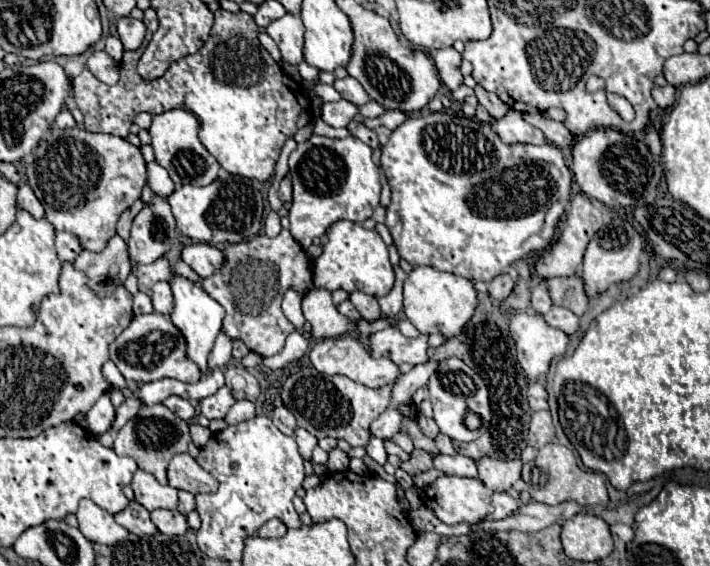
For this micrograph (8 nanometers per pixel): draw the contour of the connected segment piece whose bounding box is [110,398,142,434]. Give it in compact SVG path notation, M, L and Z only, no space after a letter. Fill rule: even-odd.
M126 398L118 408L116 408L116 416L114 416L114 422L112 422L112 428L110 432L118 432L132 416L136 416L136 412L140 410L140 402L136 398Z

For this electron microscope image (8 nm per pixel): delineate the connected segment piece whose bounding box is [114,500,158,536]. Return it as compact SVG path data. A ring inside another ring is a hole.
M134 500L128 504L128 508L124 512L116 514L114 518L120 526L124 526L128 532L132 532L136 536L154 536L154 534L158 534L158 528L150 520L150 512L146 508L142 508L140 504L136 504Z

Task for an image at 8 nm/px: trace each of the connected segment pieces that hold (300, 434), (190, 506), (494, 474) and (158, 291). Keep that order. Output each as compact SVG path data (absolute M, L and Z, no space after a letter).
M296 428L294 438L296 438L296 444L298 444L298 450L300 450L302 458L306 458L306 460L312 458L312 450L316 446L316 438L308 430L304 430L304 428Z
M180 490L180 492L178 492L178 512L184 514L184 516L188 516L194 508L196 508L196 504L194 504L194 494Z
M484 456L484 460L478 462L478 474L486 488L494 492L508 492L518 480L520 480L522 460L492 460Z
M156 282L154 288L152 288L150 298L152 298L152 304L154 304L156 312L166 314L166 316L172 312L174 298L172 298L172 290L170 290L168 282Z

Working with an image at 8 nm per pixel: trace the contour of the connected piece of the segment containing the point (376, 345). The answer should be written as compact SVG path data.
M384 328L380 332L370 334L364 342L374 358L390 358L396 364L420 364L428 360L426 338L428 336L424 334L418 338L406 338L400 334L398 328Z

